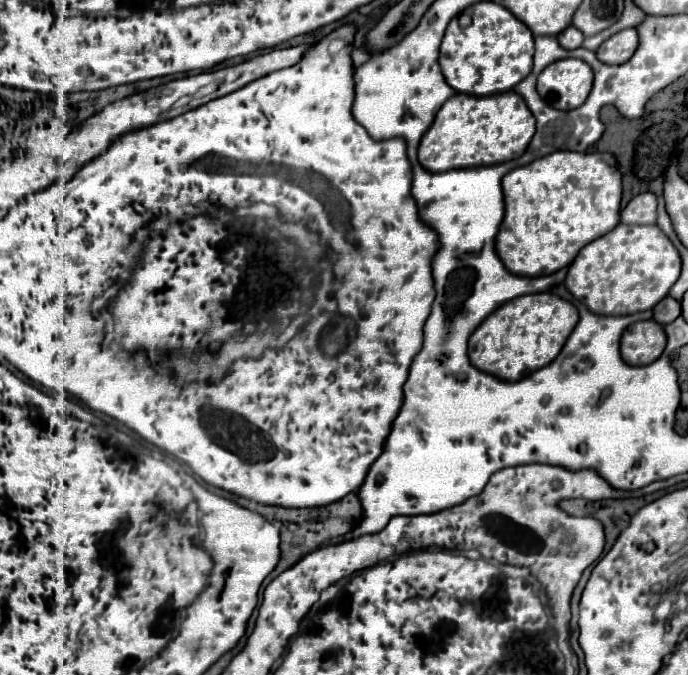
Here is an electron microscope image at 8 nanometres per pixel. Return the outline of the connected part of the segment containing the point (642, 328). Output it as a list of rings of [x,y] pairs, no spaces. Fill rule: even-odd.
[[[655,320],[631,324],[621,338],[621,356],[631,366],[647,366],[655,362],[667,344],[667,336],[661,324]]]

